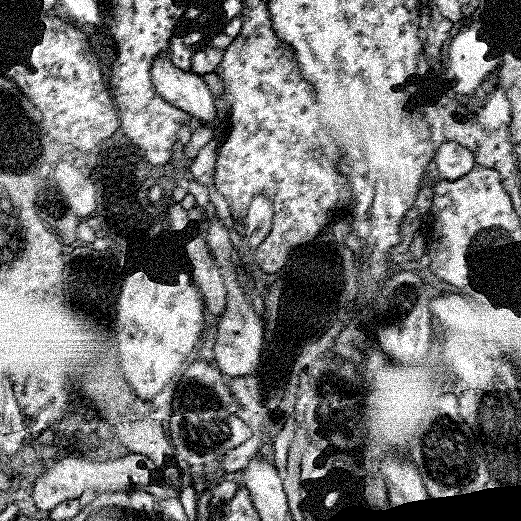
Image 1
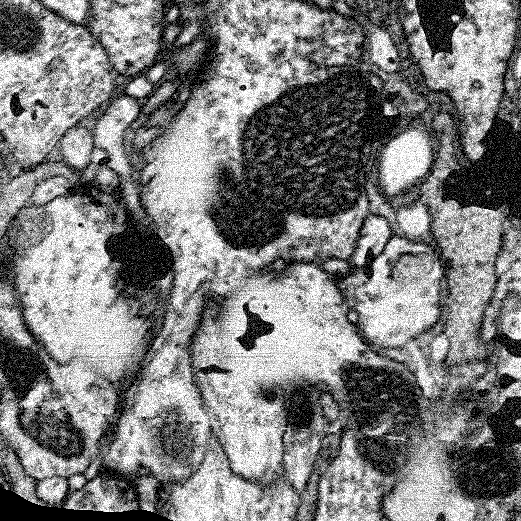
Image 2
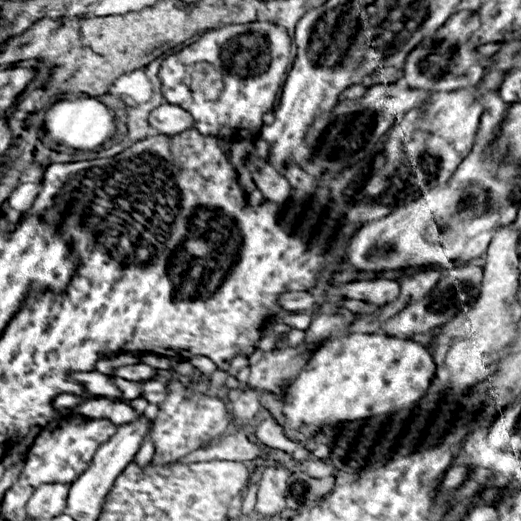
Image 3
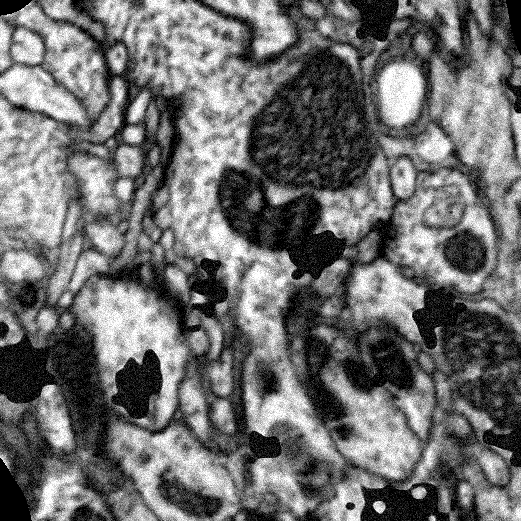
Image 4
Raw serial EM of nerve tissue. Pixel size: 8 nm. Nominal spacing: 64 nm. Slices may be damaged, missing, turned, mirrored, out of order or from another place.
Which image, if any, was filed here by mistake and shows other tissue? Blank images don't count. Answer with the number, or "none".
none

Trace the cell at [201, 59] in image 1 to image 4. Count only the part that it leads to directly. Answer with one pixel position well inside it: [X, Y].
[129, 160]

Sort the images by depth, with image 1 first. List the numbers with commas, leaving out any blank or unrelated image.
1, 3, 4, 2

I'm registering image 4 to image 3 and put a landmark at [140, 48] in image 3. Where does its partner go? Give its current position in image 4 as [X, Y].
[476, 145]

